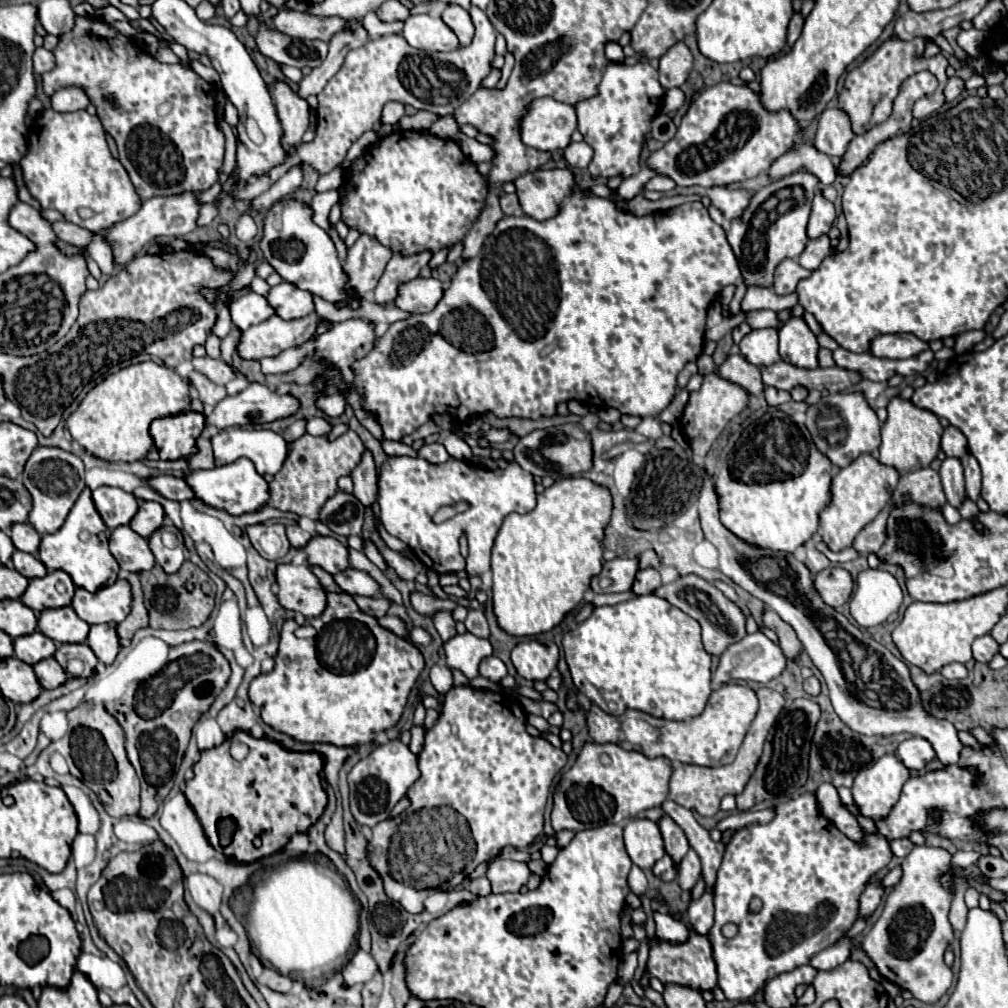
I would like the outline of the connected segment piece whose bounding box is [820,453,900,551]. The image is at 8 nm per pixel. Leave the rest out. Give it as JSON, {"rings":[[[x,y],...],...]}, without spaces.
{"rings":[[[862,453],[862,457],[854,459],[848,467],[836,471],[836,475],[832,477],[832,503],[820,513],[822,537],[832,551],[850,547],[856,533],[890,503],[890,493],[894,493],[898,477],[898,469],[882,465],[870,453]]]}

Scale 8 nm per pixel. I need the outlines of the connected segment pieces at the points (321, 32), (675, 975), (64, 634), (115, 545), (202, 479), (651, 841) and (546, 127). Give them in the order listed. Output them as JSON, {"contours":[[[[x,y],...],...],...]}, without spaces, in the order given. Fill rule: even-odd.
{"contours":[[[[278,11],[274,27],[294,39],[320,39],[330,41],[338,31],[348,27],[342,17],[314,17],[300,11]]],[[[690,933],[688,943],[684,945],[672,945],[672,943],[654,939],[650,945],[648,975],[642,977],[642,985],[648,985],[648,977],[652,975],[658,977],[662,983],[680,983],[698,991],[710,991],[712,987],[716,987],[716,963],[712,959],[712,945],[708,937]]],[[[72,607],[44,609],[38,617],[38,629],[56,643],[84,643],[90,625],[82,621]]],[[[120,525],[110,535],[110,553],[120,563],[120,569],[140,573],[154,567],[154,555],[148,541],[134,533],[128,525]]],[[[240,457],[238,461],[222,465],[222,467],[214,467],[214,469],[206,469],[206,471],[194,471],[186,477],[186,481],[194,489],[198,499],[202,499],[206,505],[212,505],[216,509],[224,509],[230,515],[242,515],[242,513],[258,511],[270,499],[266,479],[256,473],[254,463],[246,457]]],[[[630,819],[624,825],[624,845],[632,863],[640,869],[652,869],[666,853],[658,825],[648,819]]],[[[550,97],[534,99],[520,121],[522,141],[542,151],[566,149],[574,129],[576,129],[574,107],[554,101]]]]}

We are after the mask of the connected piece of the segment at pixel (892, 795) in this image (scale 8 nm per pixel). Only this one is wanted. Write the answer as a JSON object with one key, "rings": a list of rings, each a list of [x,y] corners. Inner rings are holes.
{"rings":[[[884,755],[872,767],[858,771],[852,795],[860,813],[874,821],[886,817],[908,777],[908,769],[896,755]]]}

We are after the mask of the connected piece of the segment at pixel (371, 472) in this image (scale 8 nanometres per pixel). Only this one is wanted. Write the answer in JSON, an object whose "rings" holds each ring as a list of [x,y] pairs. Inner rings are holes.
{"rings":[[[366,449],[362,453],[362,461],[356,465],[354,473],[354,495],[364,503],[364,505],[372,505],[376,501],[376,467],[374,467],[374,459],[372,453]]]}

